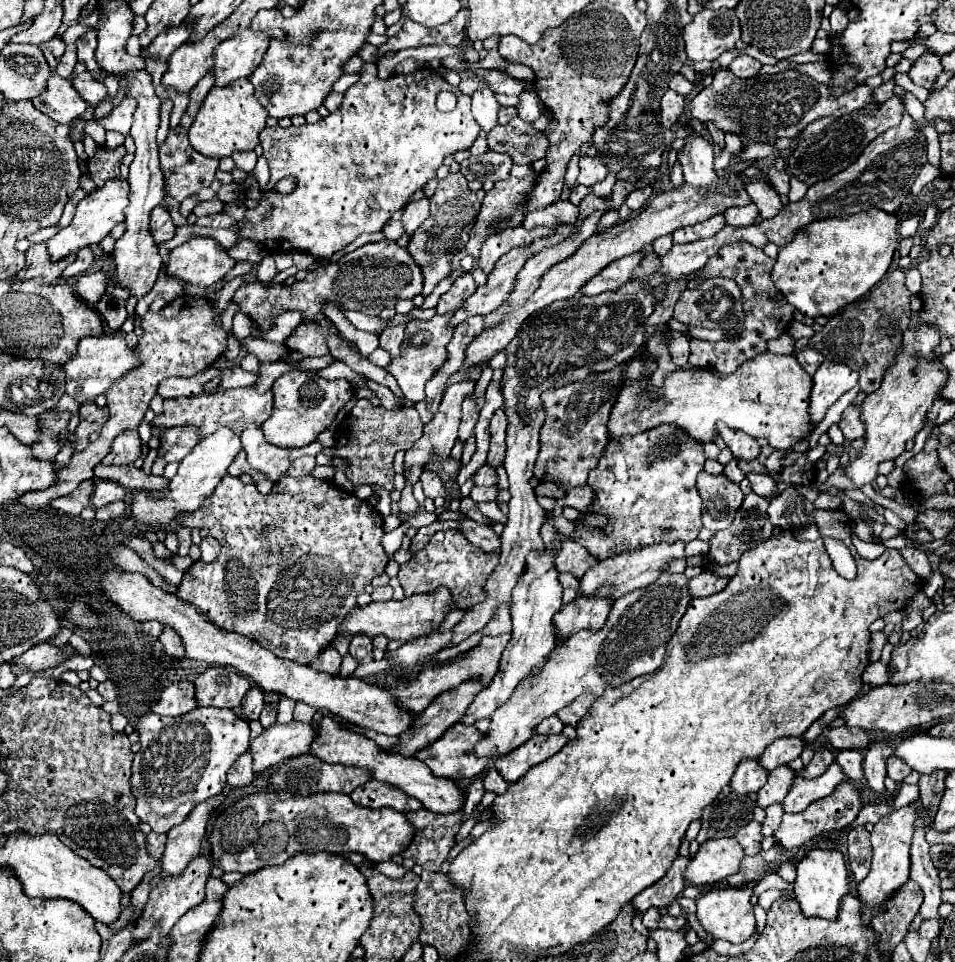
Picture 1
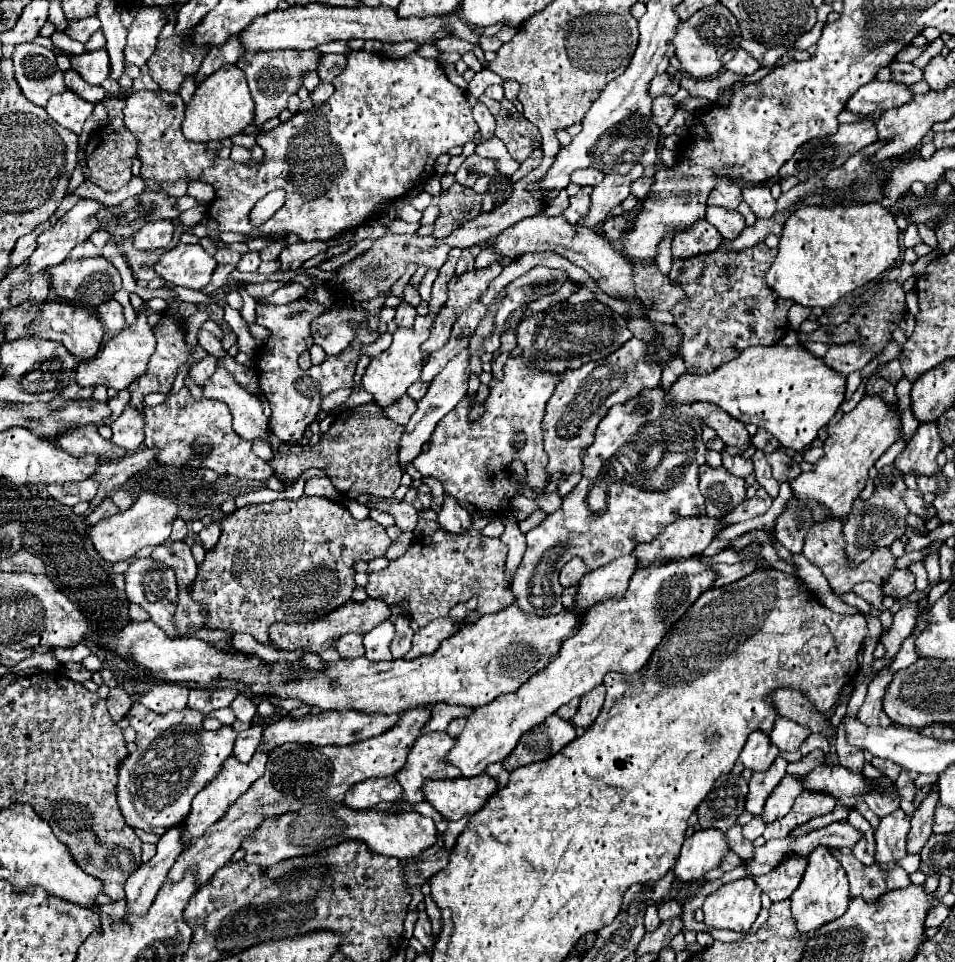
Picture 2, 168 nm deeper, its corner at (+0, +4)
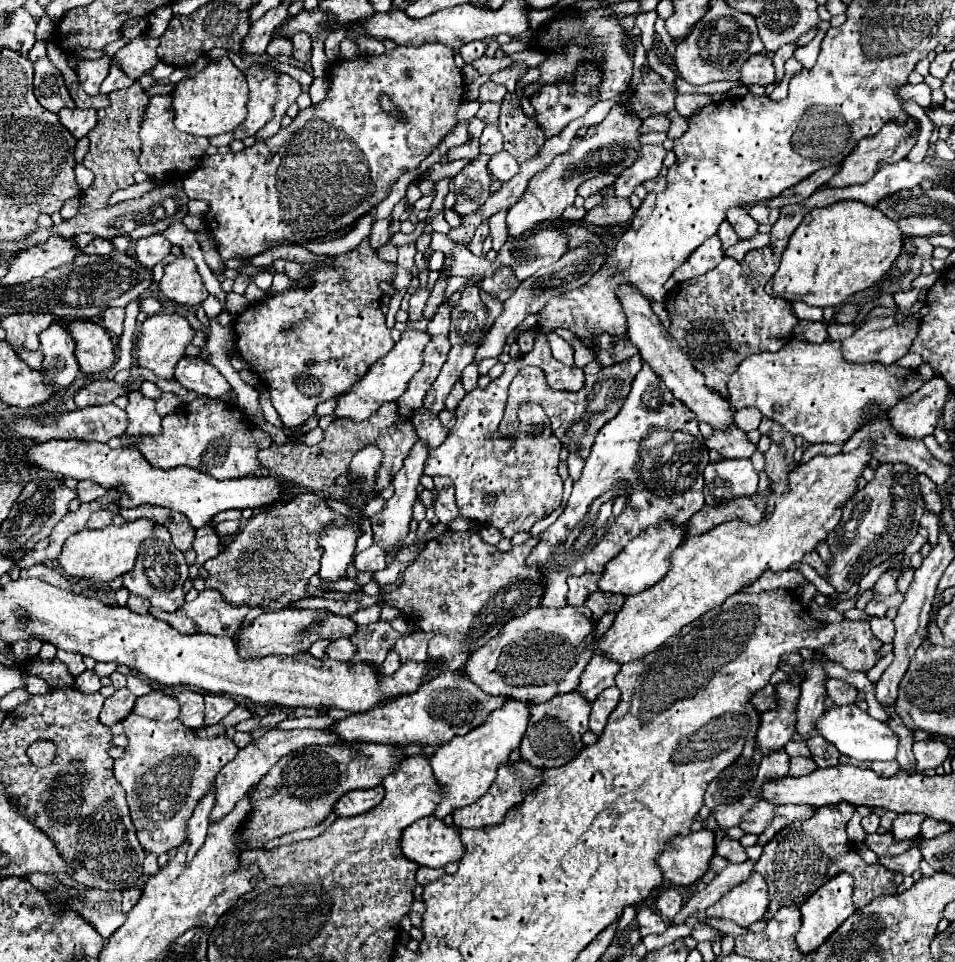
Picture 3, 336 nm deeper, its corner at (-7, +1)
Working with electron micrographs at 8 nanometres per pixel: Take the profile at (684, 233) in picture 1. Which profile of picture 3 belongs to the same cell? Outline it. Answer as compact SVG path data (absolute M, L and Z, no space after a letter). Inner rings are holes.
M710 236L700 248L696 248L690 254L690 260L686 260L686 264L682 264L680 268L674 270L672 276L674 276L676 282L684 282L684 280L696 278L696 276L716 268L722 258L724 258L724 252L720 248L718 236Z

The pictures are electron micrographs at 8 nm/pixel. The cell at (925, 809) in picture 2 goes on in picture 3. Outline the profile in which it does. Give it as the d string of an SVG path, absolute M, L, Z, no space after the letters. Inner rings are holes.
M910 848L908 852L896 856L896 858L878 858L880 864L884 868L890 868L892 872L896 874L902 874L902 876L910 876L914 870L918 870L920 866L920 860L922 860L922 854L918 852L918 848Z

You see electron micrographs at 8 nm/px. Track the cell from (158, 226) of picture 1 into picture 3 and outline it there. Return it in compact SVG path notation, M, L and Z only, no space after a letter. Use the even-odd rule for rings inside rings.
M152 234L142 240L136 240L136 258L146 268L154 268L170 254L170 250L172 244L162 234Z

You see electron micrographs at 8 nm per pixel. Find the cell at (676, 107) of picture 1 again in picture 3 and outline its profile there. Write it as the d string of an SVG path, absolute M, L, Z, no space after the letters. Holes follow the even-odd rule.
M658 114L658 116L650 116L650 118L642 120L640 132L642 134L648 134L648 132L666 132L668 128L670 128L670 120L664 114Z

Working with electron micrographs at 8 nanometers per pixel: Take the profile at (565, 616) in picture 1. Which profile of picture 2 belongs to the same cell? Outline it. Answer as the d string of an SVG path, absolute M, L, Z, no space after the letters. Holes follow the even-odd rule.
M631 555L619 557L609 565L589 571L579 581L579 591L575 595L575 609L585 611L607 599L619 601L627 591L633 573L635 573L635 559Z

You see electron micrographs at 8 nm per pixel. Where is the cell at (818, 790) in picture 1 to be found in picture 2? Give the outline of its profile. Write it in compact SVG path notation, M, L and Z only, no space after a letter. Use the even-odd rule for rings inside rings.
M785 775L781 779L781 783L771 793L771 797L767 799L767 805L763 809L765 823L771 823L779 817L785 817L791 811L793 801L805 791L803 783L805 783L805 777L797 777L797 775Z

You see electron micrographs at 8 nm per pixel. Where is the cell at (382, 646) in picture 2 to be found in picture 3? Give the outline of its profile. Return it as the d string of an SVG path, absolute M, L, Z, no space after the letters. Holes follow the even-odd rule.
M390 650L390 652L388 652L388 656L386 656L386 662L380 666L380 674L384 674L384 676L390 676L390 674L394 674L398 668L400 668L398 654L396 654L394 650Z

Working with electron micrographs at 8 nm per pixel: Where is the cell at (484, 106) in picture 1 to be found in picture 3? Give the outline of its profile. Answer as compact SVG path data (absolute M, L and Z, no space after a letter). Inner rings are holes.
M486 126L480 136L480 152L486 156L494 156L502 150L502 134L496 126Z

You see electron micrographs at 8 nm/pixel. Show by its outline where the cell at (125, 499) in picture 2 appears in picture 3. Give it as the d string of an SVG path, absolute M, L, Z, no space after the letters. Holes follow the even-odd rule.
M142 504L142 506L130 508L130 510L122 510L122 516L126 520L138 520L138 518L156 520L170 530L172 542L178 550L182 550L182 552L192 550L196 530L192 528L190 520L184 514L178 514L174 510L166 510L166 508L160 508L160 506L152 506L152 504Z

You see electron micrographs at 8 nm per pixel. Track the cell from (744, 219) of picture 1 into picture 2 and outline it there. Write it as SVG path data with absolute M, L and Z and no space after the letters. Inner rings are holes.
M707 207L705 219L717 227L717 231L723 235L723 239L735 239L745 227L745 219L737 209Z

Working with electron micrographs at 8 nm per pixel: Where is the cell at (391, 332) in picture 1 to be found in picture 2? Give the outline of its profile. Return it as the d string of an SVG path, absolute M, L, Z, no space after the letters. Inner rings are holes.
M401 301L401 305L397 307L397 315L395 315L397 327L411 327L413 321L415 321L415 317L417 317L415 307L409 305L409 303L405 303L405 301Z

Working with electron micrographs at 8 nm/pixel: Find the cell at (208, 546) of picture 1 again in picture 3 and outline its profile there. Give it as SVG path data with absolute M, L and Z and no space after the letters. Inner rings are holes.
M238 520L220 522L220 524L216 526L216 530L218 530L218 536L222 536L222 538L226 538L226 536L234 536L234 534L238 532L238 528L240 528L240 522L238 522Z

